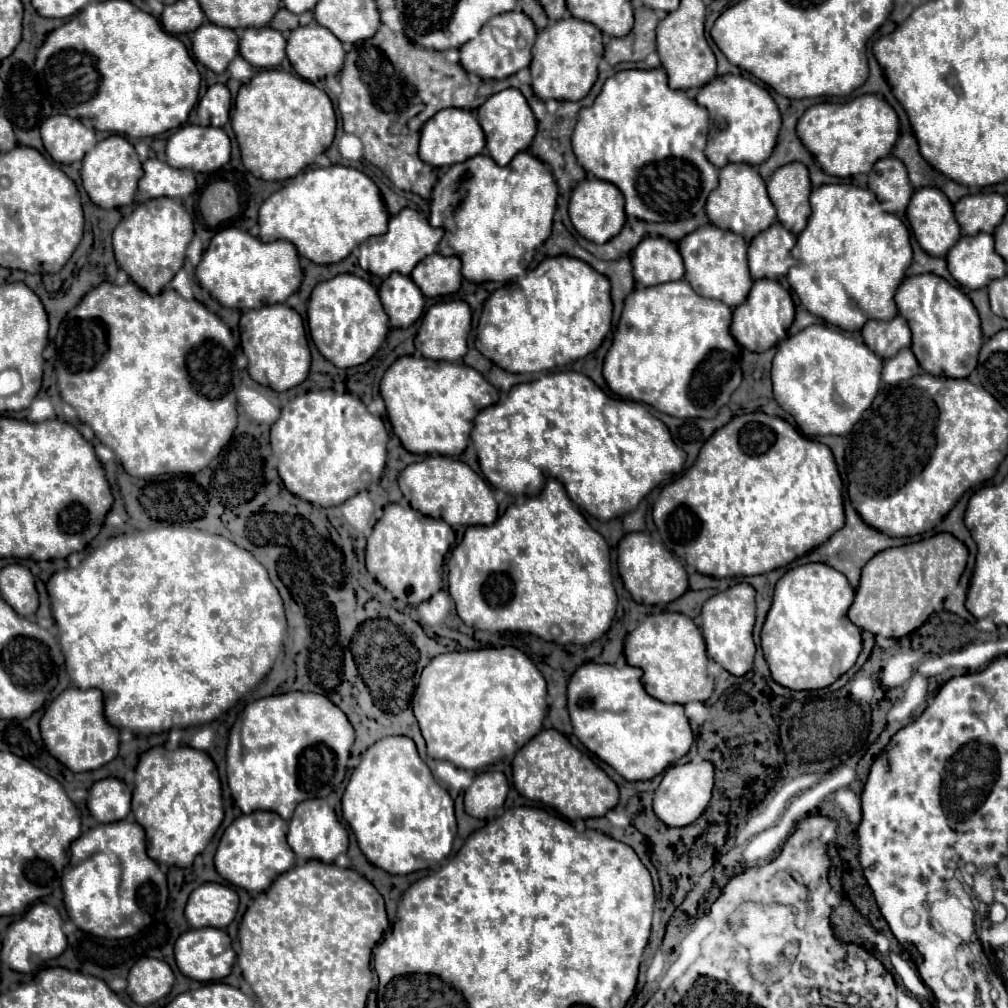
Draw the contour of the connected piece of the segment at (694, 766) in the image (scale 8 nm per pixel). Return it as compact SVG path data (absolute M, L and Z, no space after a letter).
M690 761L686 765L674 765L664 773L664 777L654 793L654 813L668 827L690 825L706 809L712 787L714 787L714 765L710 761L700 761L700 763Z

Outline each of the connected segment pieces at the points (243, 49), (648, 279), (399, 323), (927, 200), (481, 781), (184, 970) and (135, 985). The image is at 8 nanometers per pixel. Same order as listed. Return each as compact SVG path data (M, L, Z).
M272 27L246 29L240 39L240 55L252 67L278 67L286 57L286 37Z
M646 237L632 253L634 279L644 285L660 285L684 277L684 263L676 243L664 237Z
M392 273L384 279L380 285L380 299L390 317L390 327L410 327L424 311L424 295L410 277L400 273Z
M924 187L920 191L914 191L908 211L906 211L906 217L912 227L912 233L916 235L916 241L932 257L946 257L950 247L956 243L956 239L960 239L960 225L956 223L952 203L940 189Z
M500 771L478 773L472 785L466 789L464 805L466 813L478 819L488 819L502 809L508 793L508 779Z
M204 927L200 931L190 929L190 931L182 933L174 945L174 957L176 957L176 965L182 975L196 979L196 981L220 981L230 973L236 953L232 949L232 941L224 929L216 931L214 927Z
M144 957L128 973L128 993L134 1003L150 1005L166 997L172 989L174 973L166 961Z

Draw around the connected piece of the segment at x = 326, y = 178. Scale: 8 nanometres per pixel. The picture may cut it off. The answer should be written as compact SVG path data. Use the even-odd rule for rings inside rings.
M344 165L314 167L314 169L306 169L300 175L296 175L286 187L272 193L262 203L258 211L258 225L260 225L258 239L262 243L278 241L278 239L290 241L296 247L300 257L306 257L316 265L330 265L330 263L338 263L344 257L348 257L352 249L358 247L364 239L372 235L382 235L388 229L388 219L390 217L382 203L380 189L368 175L364 175L358 169L344 167Z

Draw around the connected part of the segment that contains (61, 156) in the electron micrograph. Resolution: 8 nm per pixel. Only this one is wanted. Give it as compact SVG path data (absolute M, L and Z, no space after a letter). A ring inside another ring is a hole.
M68 115L48 117L42 123L40 133L48 155L56 163L80 161L96 145L94 129L84 127L78 119Z

